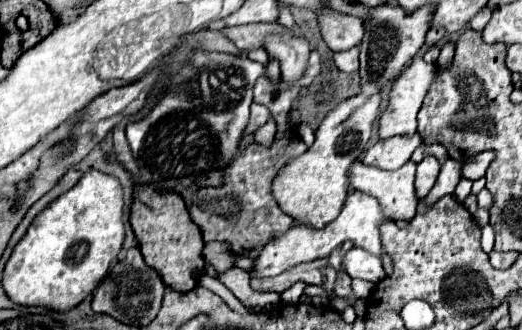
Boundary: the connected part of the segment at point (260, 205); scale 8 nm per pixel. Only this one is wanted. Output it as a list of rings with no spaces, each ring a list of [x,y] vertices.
[[[311,51],[307,73],[293,87],[285,87],[281,83],[279,97],[275,101],[271,99],[271,81],[269,79],[259,79],[255,83],[253,99],[257,103],[271,105],[271,113],[277,123],[277,137],[271,147],[263,147],[259,143],[249,145],[231,163],[231,169],[227,171],[227,185],[223,185],[223,189],[199,189],[195,193],[189,213],[191,213],[191,219],[201,227],[205,241],[225,241],[235,255],[245,255],[245,257],[255,259],[271,239],[285,235],[295,225],[295,219],[289,217],[287,213],[283,213],[281,207],[277,205],[271,185],[273,185],[273,179],[279,175],[279,169],[283,169],[299,153],[307,151],[307,145],[303,141],[299,141],[299,137],[293,131],[287,129],[287,113],[291,111],[293,101],[299,97],[301,89],[307,89],[315,81],[315,77],[321,75],[321,67],[323,67],[321,55],[317,51]]]

